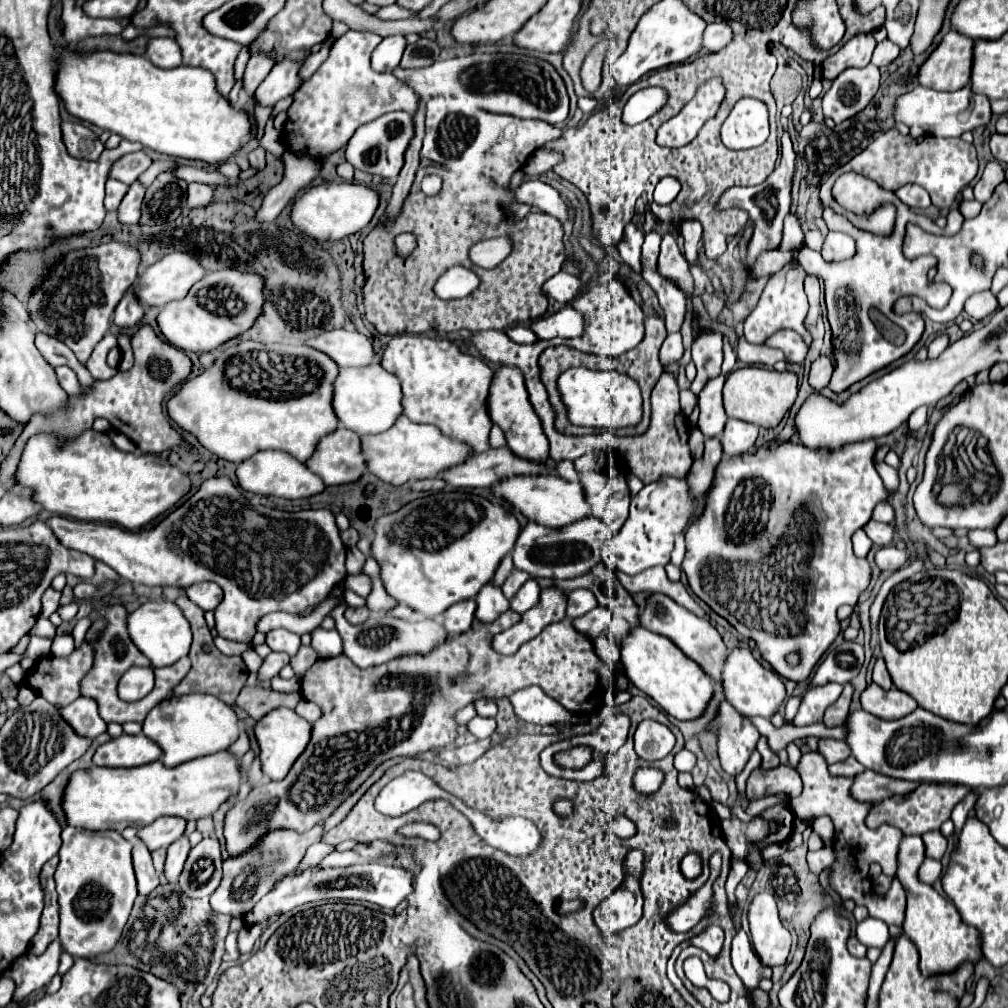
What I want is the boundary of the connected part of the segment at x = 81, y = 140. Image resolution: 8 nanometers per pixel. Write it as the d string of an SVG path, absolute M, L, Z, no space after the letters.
M62 122L62 140L74 158L98 160L104 150L98 134L78 122Z

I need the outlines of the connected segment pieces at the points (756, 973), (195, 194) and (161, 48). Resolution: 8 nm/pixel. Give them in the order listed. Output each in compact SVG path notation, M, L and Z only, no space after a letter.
M740 928L734 938L732 938L732 966L736 970L736 974L744 980L744 984L752 990L758 986L760 978L770 979L772 969L762 966L752 950L752 944L748 940L748 934Z
M188 184L188 208L202 208L212 202L212 190L206 184Z
M150 38L144 56L158 68L176 68L182 64L182 54L172 38Z

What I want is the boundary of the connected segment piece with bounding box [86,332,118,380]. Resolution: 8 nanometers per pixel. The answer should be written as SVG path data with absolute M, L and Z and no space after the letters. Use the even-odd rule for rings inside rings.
M110 332L100 340L100 344L94 348L94 352L92 352L92 356L88 358L88 362L86 362L86 368L90 370L90 374L96 378L96 380L108 380L108 378L112 378L118 370L116 368L110 368L108 364L106 364L106 354L116 346L118 342L116 342L116 336L112 336Z

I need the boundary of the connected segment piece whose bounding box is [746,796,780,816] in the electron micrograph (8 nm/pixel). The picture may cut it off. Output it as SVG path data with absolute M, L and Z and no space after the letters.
M764 796L764 798L758 798L758 800L750 800L750 804L746 806L746 814L750 816L758 816L764 808L770 808L774 804L778 804L780 800L776 796Z

